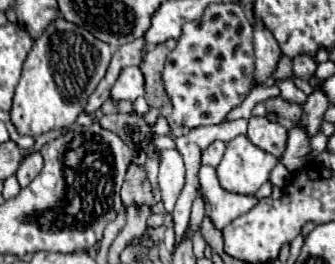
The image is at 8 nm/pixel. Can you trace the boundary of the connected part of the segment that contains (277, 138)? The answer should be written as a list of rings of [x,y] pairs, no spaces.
[[[250,118],[246,136],[252,144],[274,154],[280,160],[282,152],[286,150],[286,132],[288,128],[280,122],[272,122],[268,118]]]

